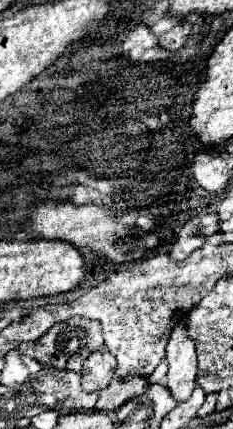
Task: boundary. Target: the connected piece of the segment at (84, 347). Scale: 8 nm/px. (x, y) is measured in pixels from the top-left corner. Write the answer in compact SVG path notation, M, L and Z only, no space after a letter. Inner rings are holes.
M73 316L73 318L65 320L65 322L59 322L59 324L51 326L39 340L19 344L19 352L21 352L21 354L27 354L27 356L31 356L31 358L35 358L37 362L41 362L41 364L45 364L45 366L79 372L81 366L83 366L83 362L87 360L87 356L93 354L95 350L99 350L101 346L103 346L101 324L99 324L97 320L91 320L91 318Z

